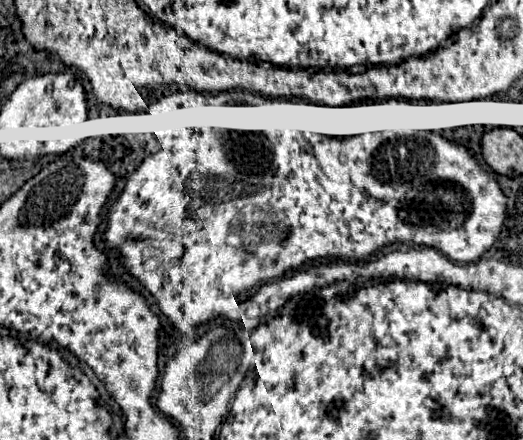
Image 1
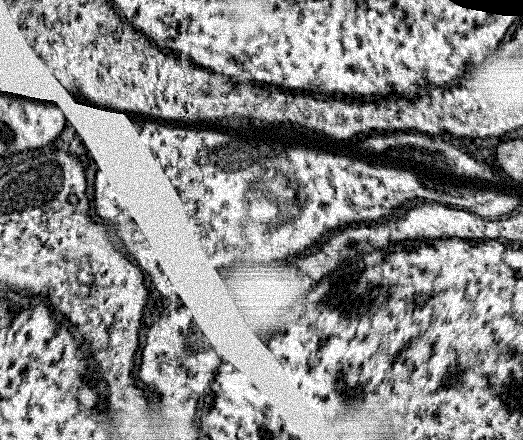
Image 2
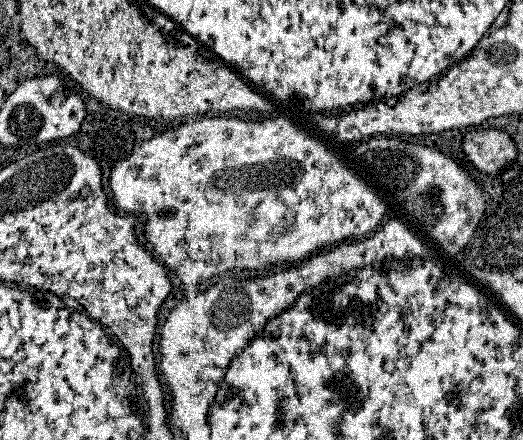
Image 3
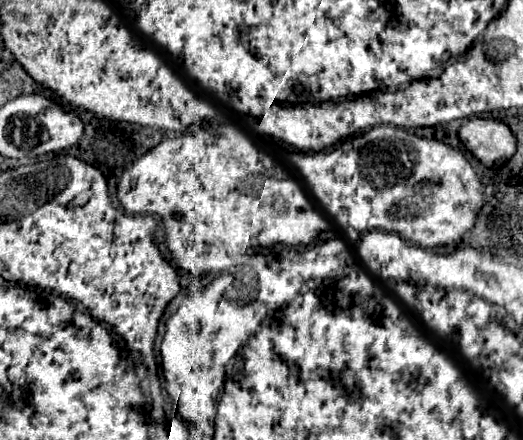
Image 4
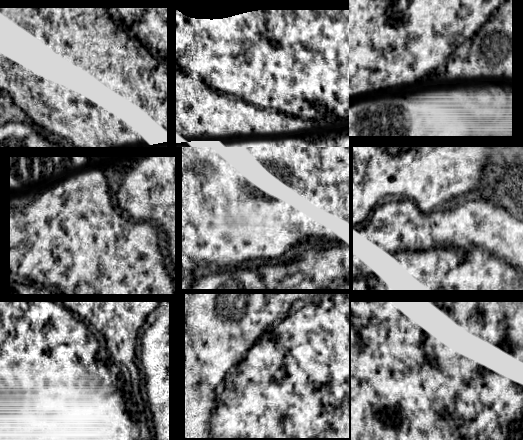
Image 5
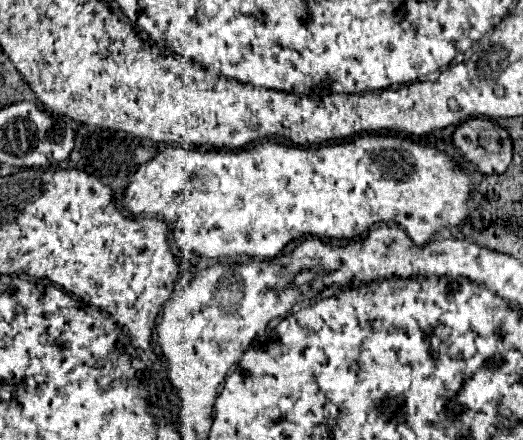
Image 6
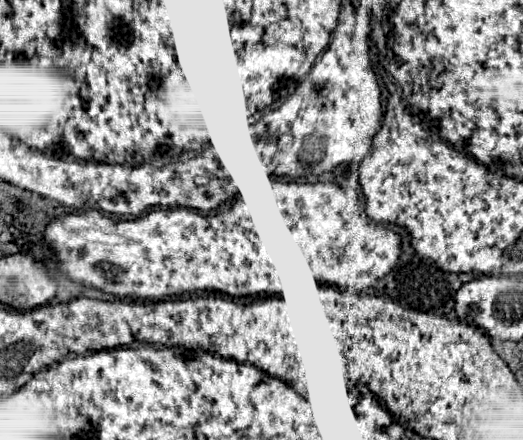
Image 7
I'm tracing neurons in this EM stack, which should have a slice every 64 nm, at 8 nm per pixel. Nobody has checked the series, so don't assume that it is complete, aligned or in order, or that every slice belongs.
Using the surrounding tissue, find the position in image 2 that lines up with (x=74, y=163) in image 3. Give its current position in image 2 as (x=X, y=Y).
(x=59, y=175)

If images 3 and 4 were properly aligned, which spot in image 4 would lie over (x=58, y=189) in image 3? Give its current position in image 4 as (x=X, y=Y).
(x=61, y=192)

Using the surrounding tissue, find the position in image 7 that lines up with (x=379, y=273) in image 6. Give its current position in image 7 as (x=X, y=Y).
(x=132, y=171)

